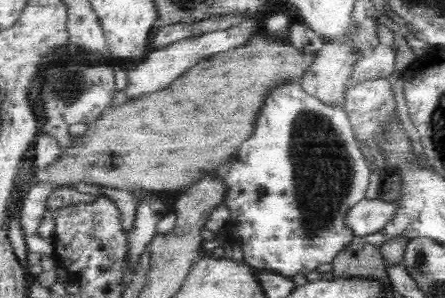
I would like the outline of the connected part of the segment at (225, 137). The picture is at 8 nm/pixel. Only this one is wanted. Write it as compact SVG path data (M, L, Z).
M265 34L257 35L245 47L239 49L231 49L227 53L217 53L213 57L209 57L207 61L201 61L197 65L193 65L191 69L185 69L185 73L181 77L177 77L171 85L167 85L161 91L155 93L145 93L139 95L137 99L127 99L125 103L121 103L119 107L109 106L109 109L101 112L99 119L86 122L87 129L83 135L71 136L70 139L61 145L57 151L57 155L53 157L53 161L49 161L49 165L34 164L33 171L27 176L36 177L35 184L49 184L54 189L75 187L75 185L97 185L97 187L106 187L117 190L125 190L136 193L168 193L181 190L189 183L193 184L209 175L210 172L225 163L229 156L241 145L242 141L249 139L253 131L253 117L257 115L257 109L261 107L261 97L265 97L265 89L269 89L269 85L273 85L273 81L281 81L283 77L289 77L290 74L302 76L303 71L309 67L312 59L303 51L292 47L289 43L283 43L278 36L266 36Z

